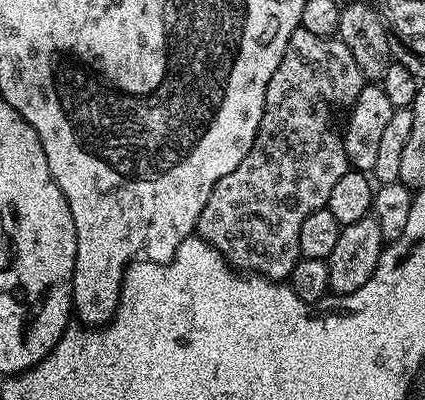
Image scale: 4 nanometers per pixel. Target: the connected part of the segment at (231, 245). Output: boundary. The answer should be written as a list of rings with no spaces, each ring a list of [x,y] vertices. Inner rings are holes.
[[[302,27],[296,28],[287,42],[287,50],[283,50],[283,62],[279,62],[279,70],[275,70],[275,74],[271,74],[271,82],[267,82],[263,118],[259,122],[255,142],[251,146],[251,150],[247,150],[247,158],[243,158],[243,162],[239,162],[239,166],[235,166],[235,170],[231,170],[231,174],[227,174],[227,178],[219,178],[211,198],[207,198],[207,206],[203,206],[203,214],[199,214],[196,235],[202,236],[211,247],[219,250],[219,254],[223,254],[226,262],[233,265],[234,268],[246,274],[266,276],[269,280],[288,281],[289,275],[295,270],[297,261],[302,259],[299,250],[299,229],[303,227],[307,214],[315,214],[315,210],[326,207],[331,198],[331,189],[339,183],[339,178],[343,178],[343,174],[347,174],[351,170],[345,147],[341,141],[342,133],[338,129],[336,132],[332,122],[329,121],[329,108],[348,109],[357,101],[366,83],[365,75],[359,70],[359,66],[355,66],[355,58],[351,58],[351,50],[347,50],[347,46],[340,38],[311,34],[311,30]]]

